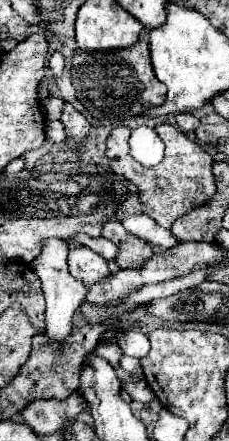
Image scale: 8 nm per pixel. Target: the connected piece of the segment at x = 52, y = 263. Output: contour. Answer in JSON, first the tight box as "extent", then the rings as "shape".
{"extent":[30,238,86,344],"shape":[[[50,238],[50,240],[44,240],[42,252],[30,264],[36,272],[36,276],[40,278],[42,290],[44,290],[44,296],[46,296],[46,336],[48,336],[50,342],[56,342],[56,344],[60,344],[72,332],[74,310],[86,298],[86,286],[80,284],[74,276],[70,276],[66,258],[68,258],[68,242],[58,240],[58,238]]]}

